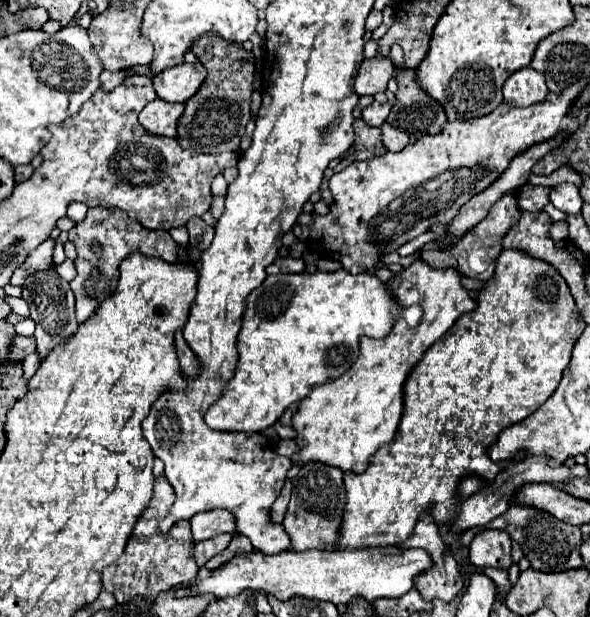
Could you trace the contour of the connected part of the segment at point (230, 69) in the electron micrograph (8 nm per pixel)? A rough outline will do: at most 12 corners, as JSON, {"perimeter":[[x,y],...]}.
{"perimeter":[[218,36],[190,50],[208,70],[178,120],[198,154],[234,152],[250,120],[254,56]]}

